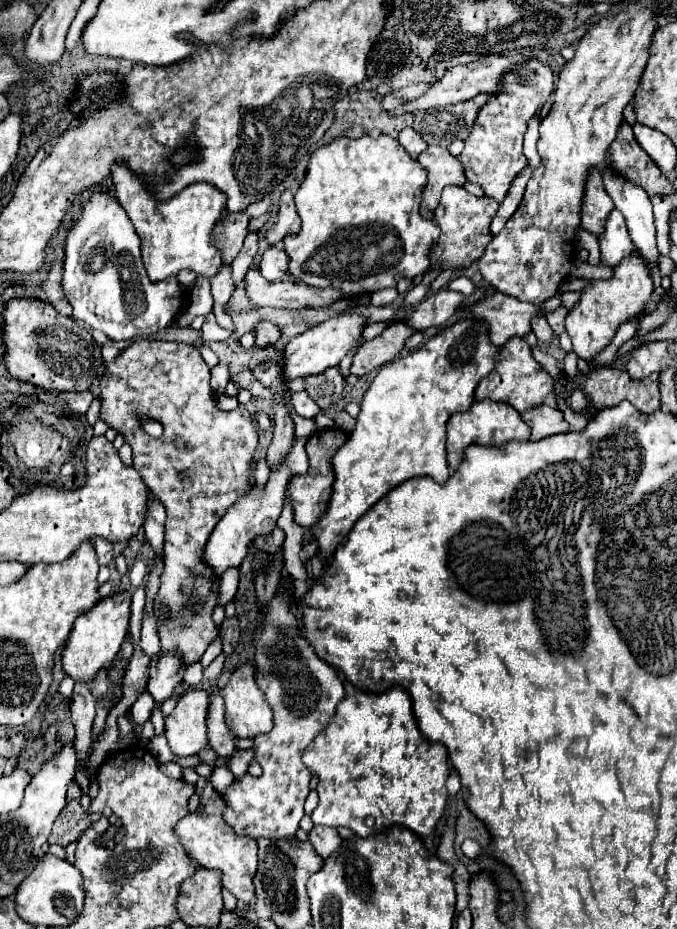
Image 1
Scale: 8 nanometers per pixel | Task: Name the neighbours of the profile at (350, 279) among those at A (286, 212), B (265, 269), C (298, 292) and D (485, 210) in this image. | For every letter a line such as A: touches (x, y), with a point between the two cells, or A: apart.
A: touches (297, 214)
B: touches (288, 262)
C: touches (318, 286)
D: touches (434, 242)

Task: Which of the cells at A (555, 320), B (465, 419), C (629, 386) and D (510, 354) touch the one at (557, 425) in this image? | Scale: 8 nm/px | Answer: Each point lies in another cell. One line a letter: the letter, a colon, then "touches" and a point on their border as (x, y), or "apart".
A: apart
B: touches (527, 425)
C: touches (562, 415)
D: touches (534, 406)

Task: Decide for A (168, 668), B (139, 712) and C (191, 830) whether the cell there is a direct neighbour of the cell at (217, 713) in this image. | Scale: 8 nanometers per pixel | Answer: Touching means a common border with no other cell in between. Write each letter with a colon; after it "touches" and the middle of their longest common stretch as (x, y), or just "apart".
A: apart
B: apart
C: apart

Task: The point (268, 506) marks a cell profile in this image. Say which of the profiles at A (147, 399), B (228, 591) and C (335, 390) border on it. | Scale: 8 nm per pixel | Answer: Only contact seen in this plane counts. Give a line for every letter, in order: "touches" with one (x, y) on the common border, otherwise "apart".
A: touches (211, 532)
B: touches (227, 569)
C: apart

